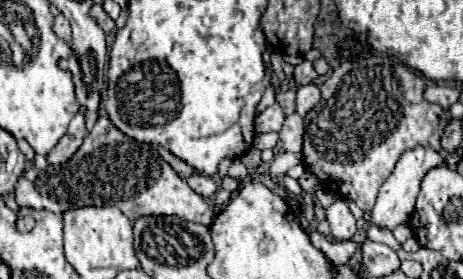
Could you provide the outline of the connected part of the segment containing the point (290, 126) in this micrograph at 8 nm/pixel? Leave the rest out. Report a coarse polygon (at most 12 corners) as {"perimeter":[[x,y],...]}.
{"perimeter":[[290,114],[280,130],[282,148],[302,152],[304,122]]}

